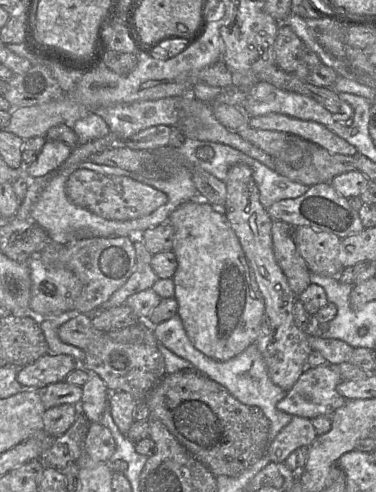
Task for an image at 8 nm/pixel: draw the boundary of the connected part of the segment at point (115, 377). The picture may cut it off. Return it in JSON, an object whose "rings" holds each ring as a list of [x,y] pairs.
{"rings":[[[80,313],[64,322],[59,326],[58,336],[62,342],[83,350],[85,359],[80,366],[86,370],[96,372],[105,382],[109,393],[111,391],[125,391],[131,394],[137,401],[145,401],[153,389],[167,374],[165,360],[158,346],[115,341],[108,332],[99,330],[93,326],[90,314]]]}

